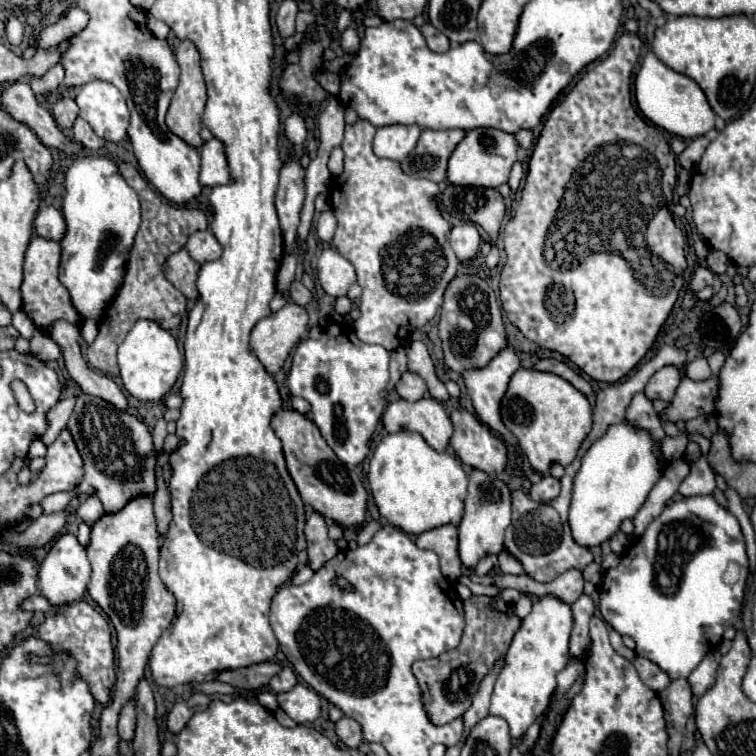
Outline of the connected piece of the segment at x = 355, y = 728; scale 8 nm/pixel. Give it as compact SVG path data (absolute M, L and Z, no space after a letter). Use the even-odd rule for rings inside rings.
M340 718L336 722L336 734L338 738L348 746L348 748L358 748L358 744L362 742L362 730L360 730L360 724L352 718Z

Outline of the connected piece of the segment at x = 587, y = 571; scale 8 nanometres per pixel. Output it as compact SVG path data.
M592 562L582 570L582 576L584 576L584 592L592 594L592 592L598 590L598 586L604 578L604 570L596 562Z

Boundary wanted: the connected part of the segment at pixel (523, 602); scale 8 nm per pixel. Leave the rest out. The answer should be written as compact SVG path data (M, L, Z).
M524 594L524 596L514 604L514 614L516 614L520 620L524 620L530 610L532 610L532 602L530 602L530 598Z

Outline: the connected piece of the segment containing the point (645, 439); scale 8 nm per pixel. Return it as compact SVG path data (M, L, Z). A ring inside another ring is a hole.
M628 422L614 424L608 432L596 440L586 456L582 468L574 478L574 494L568 514L568 524L576 544L592 548L606 542L622 524L624 518L632 518L644 504L648 492L660 478L658 460L660 452L654 452L654 442L648 432L636 430Z

